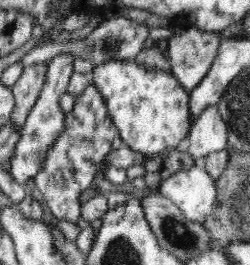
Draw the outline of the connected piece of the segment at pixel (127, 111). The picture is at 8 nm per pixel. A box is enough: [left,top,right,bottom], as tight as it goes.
[90,60,191,156]

